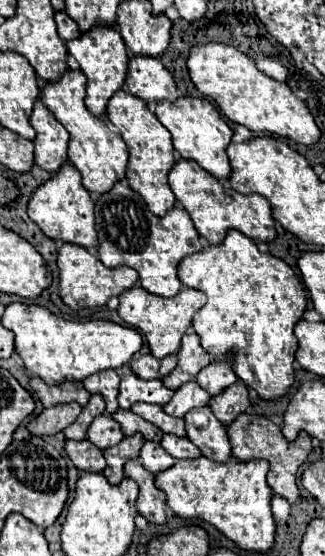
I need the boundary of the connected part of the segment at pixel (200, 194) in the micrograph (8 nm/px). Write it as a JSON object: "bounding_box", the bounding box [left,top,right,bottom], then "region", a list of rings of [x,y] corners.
{"bounding_box":[169,159,275,243],"region":[[[179,159],[169,171],[169,185],[177,197],[177,203],[189,213],[199,235],[205,237],[209,243],[221,243],[227,229],[237,229],[247,237],[265,243],[275,239],[271,207],[261,195],[243,195],[233,189],[225,189],[225,185],[219,179],[203,171],[195,161]]]}

